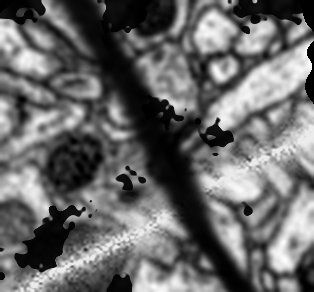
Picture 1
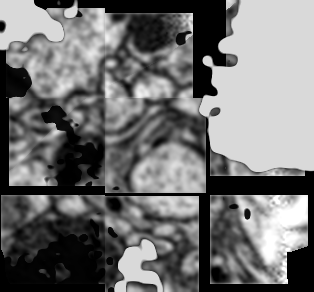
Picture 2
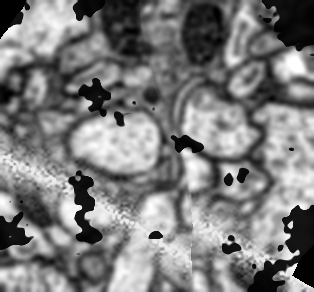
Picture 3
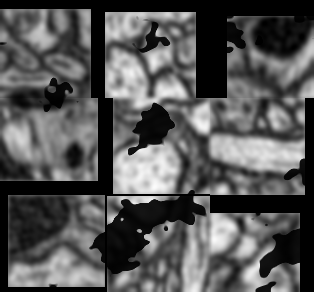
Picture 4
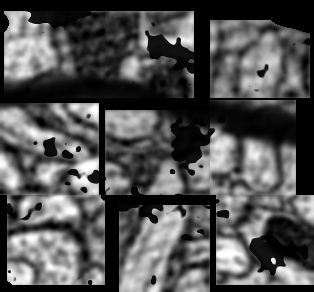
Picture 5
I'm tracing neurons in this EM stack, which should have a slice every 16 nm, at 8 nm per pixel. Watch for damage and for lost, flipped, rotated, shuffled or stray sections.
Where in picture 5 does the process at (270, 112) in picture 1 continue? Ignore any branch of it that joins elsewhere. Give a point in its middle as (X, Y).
(96, 280)

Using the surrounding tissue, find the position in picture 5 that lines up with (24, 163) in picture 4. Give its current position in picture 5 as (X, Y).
(119, 71)

